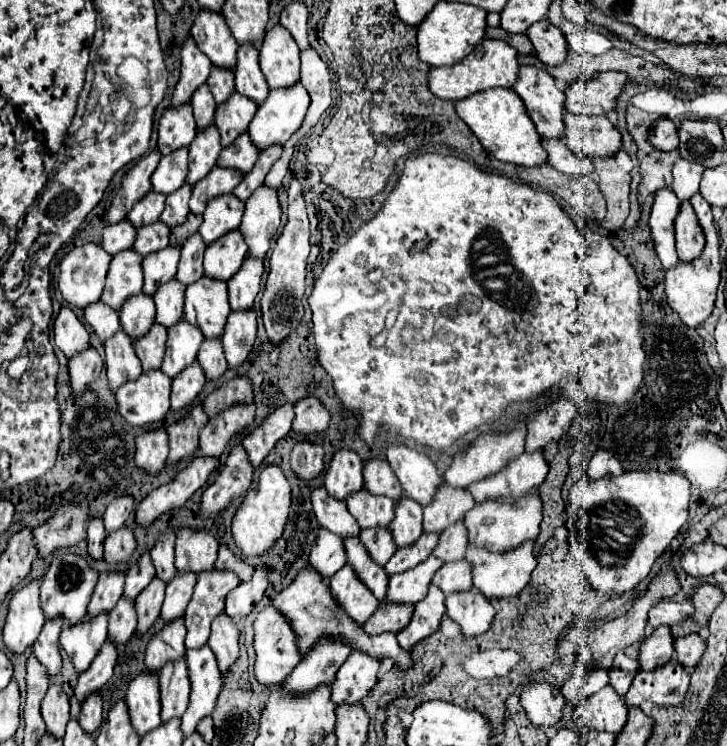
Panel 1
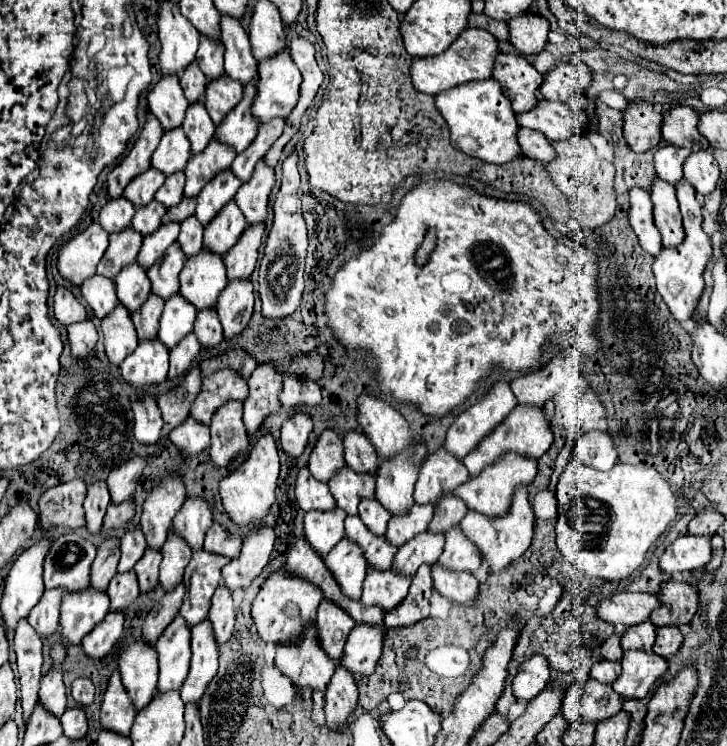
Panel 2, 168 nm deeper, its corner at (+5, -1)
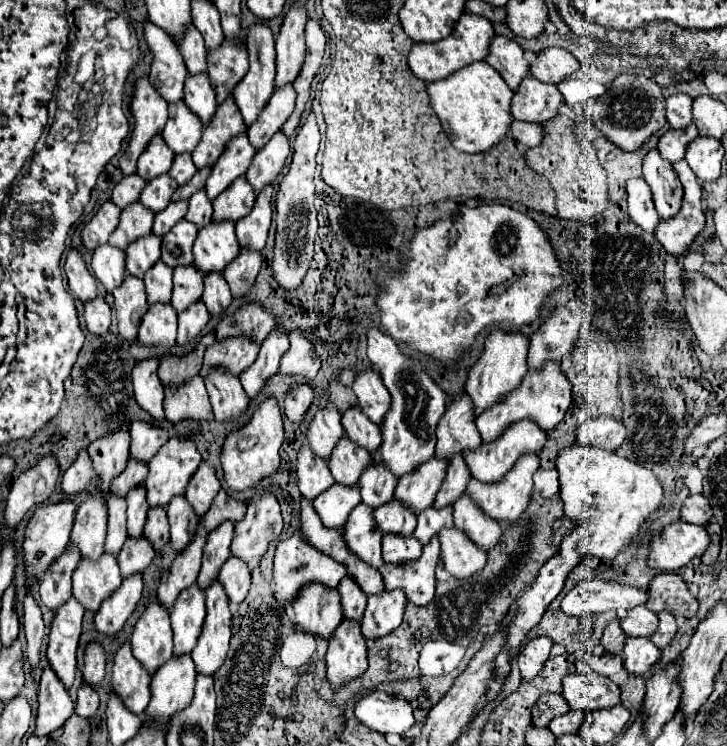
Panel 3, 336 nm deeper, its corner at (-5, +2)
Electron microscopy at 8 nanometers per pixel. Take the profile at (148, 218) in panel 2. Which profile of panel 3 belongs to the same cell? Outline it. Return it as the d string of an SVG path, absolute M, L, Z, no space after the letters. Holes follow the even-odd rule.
M165 173L163 177L155 177L155 179L151 179L145 185L145 189L141 193L141 203L147 205L155 213L157 211L163 211L171 203L171 195L173 195L173 191L177 187L179 185L171 179L169 173Z

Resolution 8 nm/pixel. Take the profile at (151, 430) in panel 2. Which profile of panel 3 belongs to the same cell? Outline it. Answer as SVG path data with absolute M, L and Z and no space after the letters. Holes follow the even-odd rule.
M151 357L145 361L137 361L133 367L131 379L133 379L133 389L135 389L135 399L137 403L151 413L157 421L165 419L163 413L163 383L157 377L157 367L159 359Z

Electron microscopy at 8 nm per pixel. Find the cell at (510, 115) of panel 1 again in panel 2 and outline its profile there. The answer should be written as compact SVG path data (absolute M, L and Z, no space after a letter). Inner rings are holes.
M489 78L481 82L455 86L447 92L437 94L435 104L445 122L449 124L451 142L457 142L465 154L481 158L491 164L505 164L521 156L521 146L517 144L517 132L519 132L517 116L507 96L501 92L497 80ZM461 140L467 140L467 144L461 144Z

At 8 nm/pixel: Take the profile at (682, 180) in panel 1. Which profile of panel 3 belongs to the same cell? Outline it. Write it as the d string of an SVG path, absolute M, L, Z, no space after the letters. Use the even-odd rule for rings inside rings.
M691 123L687 129L681 129L681 131L669 129L669 131L665 131L663 135L659 135L657 149L659 149L659 153L661 153L663 159L667 159L667 161L671 161L671 163L673 163L673 161L679 161L679 159L683 159L683 155L685 155L687 143L689 143L691 139L695 139L695 135L699 135L695 123Z

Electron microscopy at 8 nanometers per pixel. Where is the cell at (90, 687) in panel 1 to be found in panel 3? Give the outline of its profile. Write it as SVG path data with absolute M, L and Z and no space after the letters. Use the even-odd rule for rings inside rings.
M135 573L135 577L123 577L119 589L111 595L111 599L107 597L107 601L103 601L95 613L97 631L103 635L115 635L141 599L141 589L143 581L139 573Z

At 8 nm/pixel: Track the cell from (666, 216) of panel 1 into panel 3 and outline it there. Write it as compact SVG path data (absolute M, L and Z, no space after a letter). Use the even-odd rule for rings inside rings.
M631 179L625 185L625 193L627 193L629 217L645 231L655 231L659 223L659 215L655 213L651 191L647 183L643 179Z

